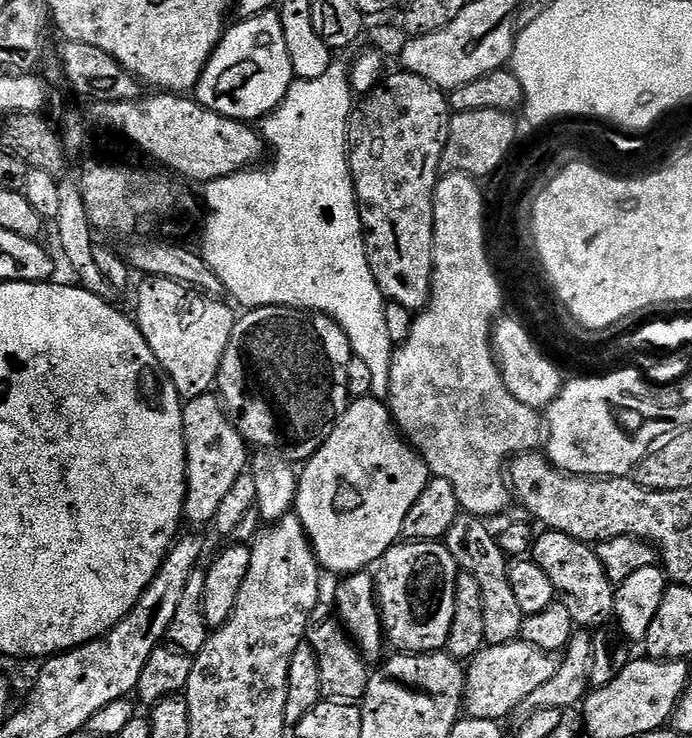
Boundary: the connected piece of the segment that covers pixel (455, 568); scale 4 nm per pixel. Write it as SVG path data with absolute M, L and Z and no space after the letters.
M414 540L411 542L397 542L392 545L390 550L386 550L383 560L379 561L380 576L378 572L378 596L382 601L382 618L386 623L390 640L397 644L397 649L403 650L408 654L417 652L438 652L447 649L448 641L452 638L452 633L456 626L456 618L458 615L458 605L460 602L460 586L462 583L462 568L458 563L457 557L453 556L448 549L447 543L433 542L430 540Z

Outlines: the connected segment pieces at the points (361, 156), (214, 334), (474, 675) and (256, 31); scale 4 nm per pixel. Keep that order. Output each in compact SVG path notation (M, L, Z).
M397 70L393 76L385 75L363 100L364 105L355 109L348 133L348 161L356 187L356 201L360 203L368 261L378 286L391 303L423 310L428 307L433 294L436 183L442 175L444 151L454 113L449 97L441 89L426 82L426 78L418 78L418 74L403 70Z
M148 278L143 283L136 300L134 319L161 368L172 379L181 397L211 393L224 358L234 344L232 335L236 332L236 316L232 313L233 305L223 304L215 295L173 280Z
M523 638L512 640L509 644L488 644L472 657L466 670L464 708L467 715L474 720L504 722L504 719L515 708L519 709L526 702L526 698L530 698L530 694L534 694L534 690L542 690L542 686L546 686L546 682L550 682L550 678L554 678L557 667L558 660L553 653L542 650L538 646L526 642Z
M275 11L262 12L239 22L241 24L233 23L225 31L212 60L196 83L194 98L202 106L231 120L256 122L275 112L292 88L290 50L286 50L286 34L282 34L282 22Z

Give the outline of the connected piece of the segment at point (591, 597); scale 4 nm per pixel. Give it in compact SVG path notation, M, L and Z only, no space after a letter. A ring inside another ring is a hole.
M544 530L537 535L530 556L538 566L542 566L542 570L546 570L546 574L550 574L550 582L554 582L557 593L561 597L569 596L564 598L570 601L577 625L604 624L615 617L617 585L612 583L593 545L570 538L570 534Z

